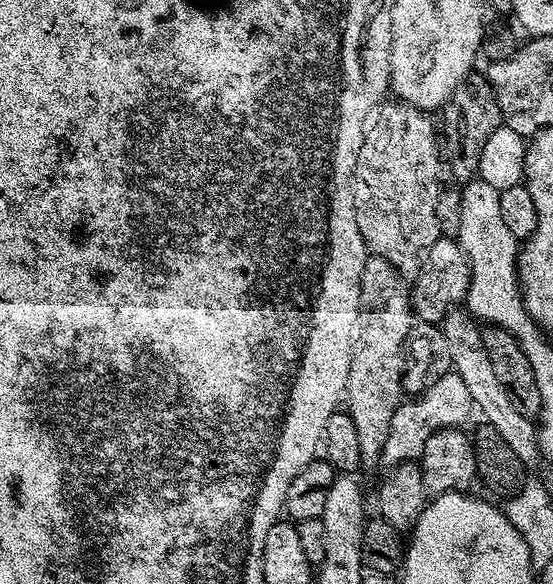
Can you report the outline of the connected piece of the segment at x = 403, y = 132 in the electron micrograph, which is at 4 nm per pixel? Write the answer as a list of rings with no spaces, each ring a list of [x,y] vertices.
[[[385,101],[378,106],[375,112],[375,118],[368,124],[363,143],[359,149],[359,155],[355,161],[355,169],[353,170],[353,208],[355,209],[355,221],[359,225],[359,233],[363,237],[366,248],[372,254],[383,257],[387,261],[391,261],[391,265],[396,267],[402,273],[416,272],[419,264],[425,254],[425,251],[431,245],[435,245],[435,241],[442,238],[441,230],[439,229],[439,221],[435,217],[435,205],[437,204],[437,192],[439,184],[437,184],[437,141],[439,145],[439,135],[436,131],[433,132],[433,123],[426,112],[420,111],[417,107],[412,107],[411,104],[404,101]]]

